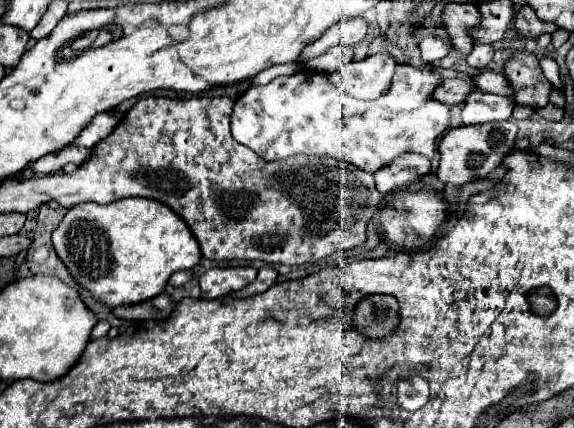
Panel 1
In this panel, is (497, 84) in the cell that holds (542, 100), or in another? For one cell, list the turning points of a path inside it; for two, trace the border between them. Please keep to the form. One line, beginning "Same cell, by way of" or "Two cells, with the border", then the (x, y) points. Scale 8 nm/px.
Two cells, with the border (503, 72), (506, 75), (506, 78), (509, 79), (510, 84), (514, 89), (515, 101)

